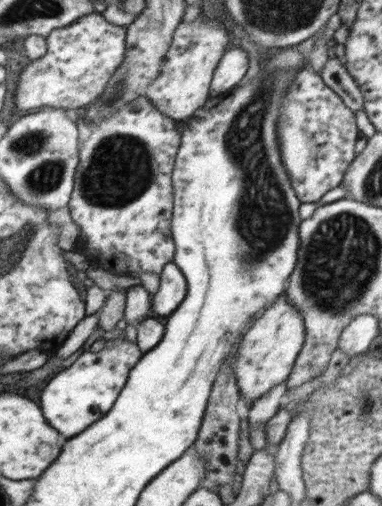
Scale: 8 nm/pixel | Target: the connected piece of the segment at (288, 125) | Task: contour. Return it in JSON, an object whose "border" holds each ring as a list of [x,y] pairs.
{"border":[[[302,69],[296,73],[295,79],[288,86],[288,93],[282,99],[277,122],[277,137],[281,154],[281,162],[291,180],[300,202],[318,202],[333,188],[343,182],[343,178],[354,161],[354,144],[359,135],[355,112],[344,105],[344,102],[322,80],[320,74],[312,69]]]}

